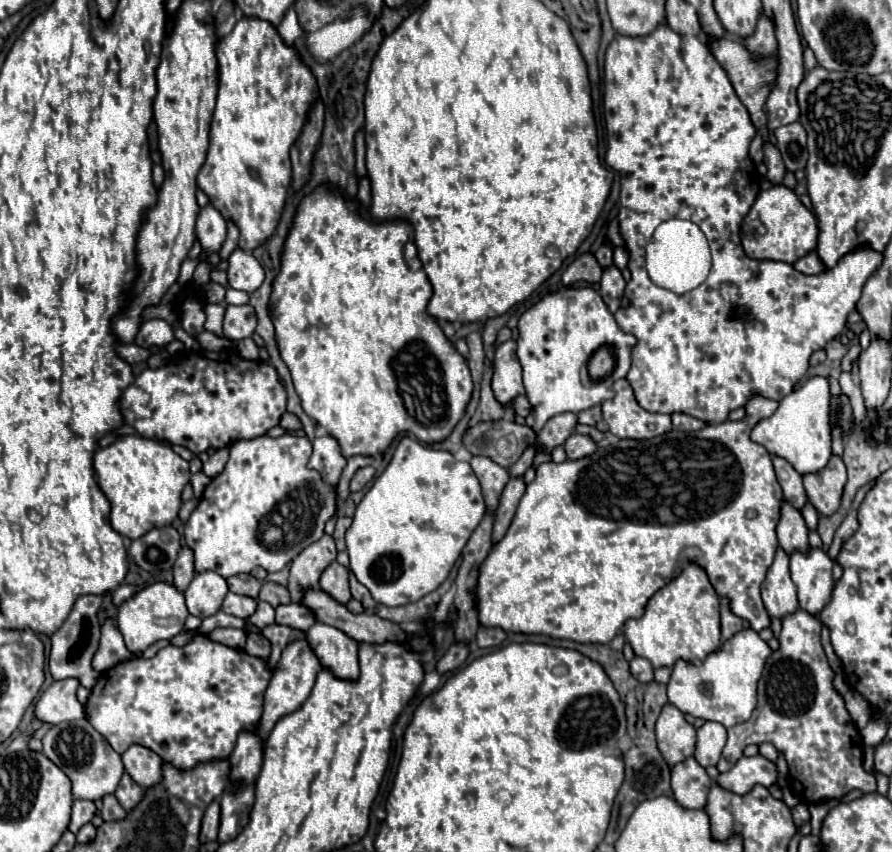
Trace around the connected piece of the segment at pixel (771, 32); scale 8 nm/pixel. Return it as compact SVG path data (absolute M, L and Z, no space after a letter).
M763 13L757 21L757 29L751 37L743 39L745 47L755 55L755 57L767 57L777 51L777 37L775 37L775 25L767 15Z

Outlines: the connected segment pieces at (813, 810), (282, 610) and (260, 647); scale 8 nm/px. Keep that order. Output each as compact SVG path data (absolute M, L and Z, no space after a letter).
M829 799L821 803L815 803L809 805L809 812L811 815L810 825L811 834L819 836L822 822L827 813L840 802L839 799Z
M301 603L279 605L275 609L275 613L277 613L277 617L275 617L277 625L287 625L287 627L299 629L299 631L307 631L315 623L315 615Z
M249 633L249 635L247 635L247 645L245 645L245 651L247 651L251 657L265 659L265 657L269 657L269 653L271 653L271 645L269 645L269 641L267 641L263 635Z

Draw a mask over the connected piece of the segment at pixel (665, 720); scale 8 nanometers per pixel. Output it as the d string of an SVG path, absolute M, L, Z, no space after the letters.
M667 703L655 723L657 745L669 767L687 759L695 751L695 727L689 725L683 713Z

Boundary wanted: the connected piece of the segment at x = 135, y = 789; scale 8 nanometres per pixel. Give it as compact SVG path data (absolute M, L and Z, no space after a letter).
M123 773L121 781L119 781L119 787L115 789L115 797L119 799L121 807L123 807L125 811L129 811L129 809L133 809L133 807L139 803L139 799L143 797L143 787L139 787L139 785L131 779L131 775Z

